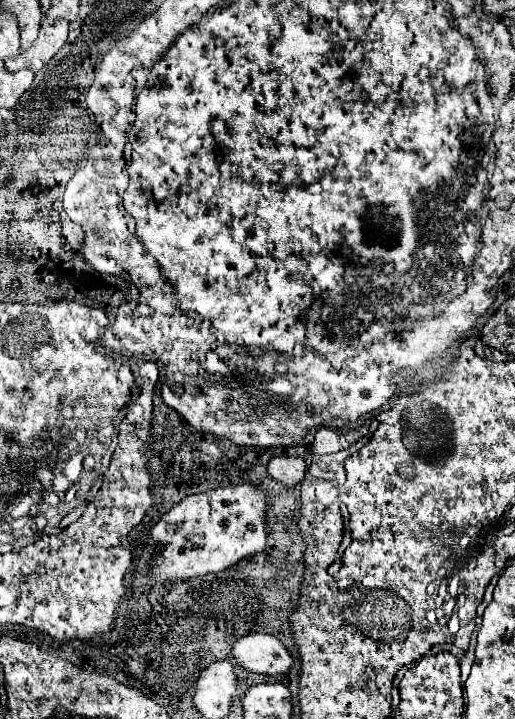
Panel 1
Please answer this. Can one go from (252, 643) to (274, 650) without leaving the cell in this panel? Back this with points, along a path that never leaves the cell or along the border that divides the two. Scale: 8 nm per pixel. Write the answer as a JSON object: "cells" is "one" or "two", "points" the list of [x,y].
{"cells":"one","points":[[263,645]]}

